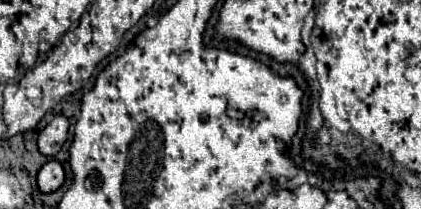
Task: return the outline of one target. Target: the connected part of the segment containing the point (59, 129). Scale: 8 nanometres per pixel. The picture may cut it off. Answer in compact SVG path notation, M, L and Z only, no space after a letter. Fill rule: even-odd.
M61 114L55 116L51 124L39 132L39 140L37 140L39 152L43 156L55 156L67 140L67 132L69 132L69 120Z

